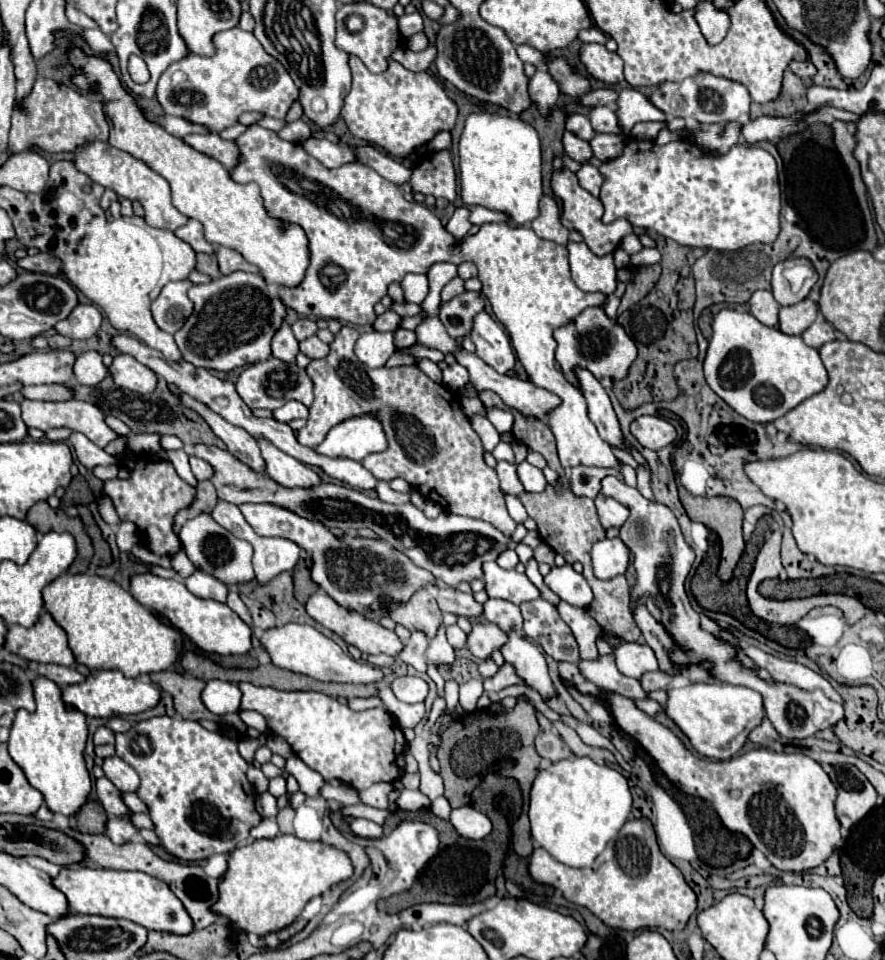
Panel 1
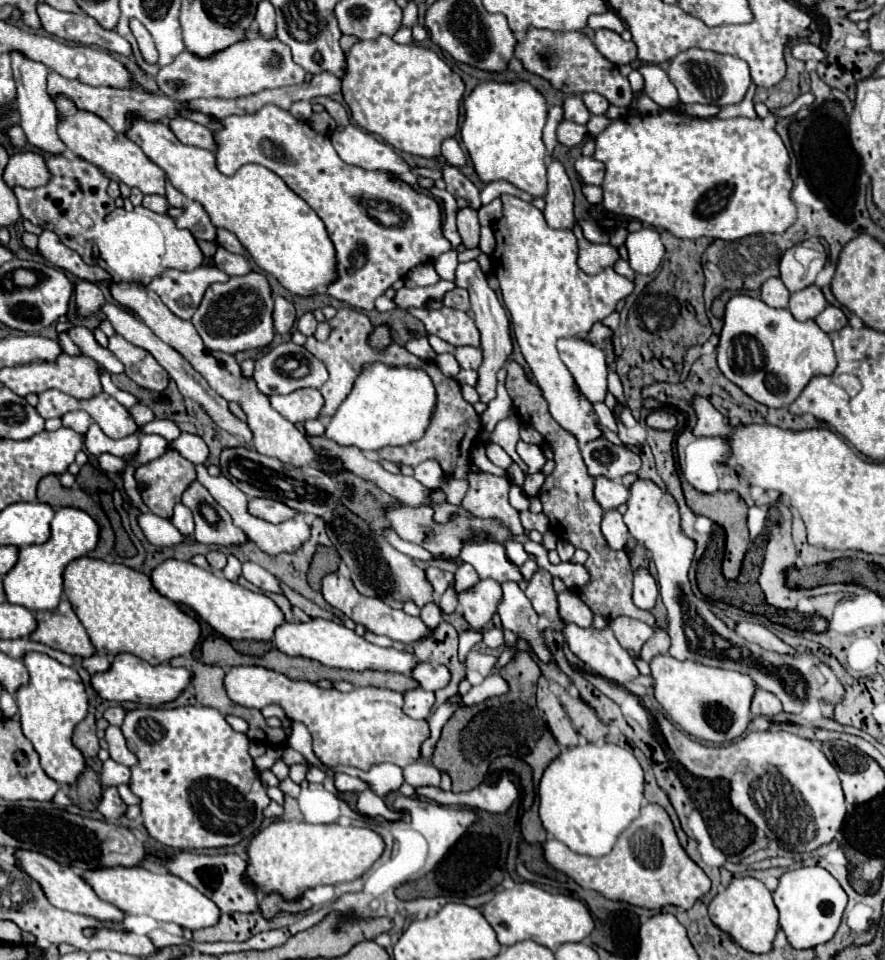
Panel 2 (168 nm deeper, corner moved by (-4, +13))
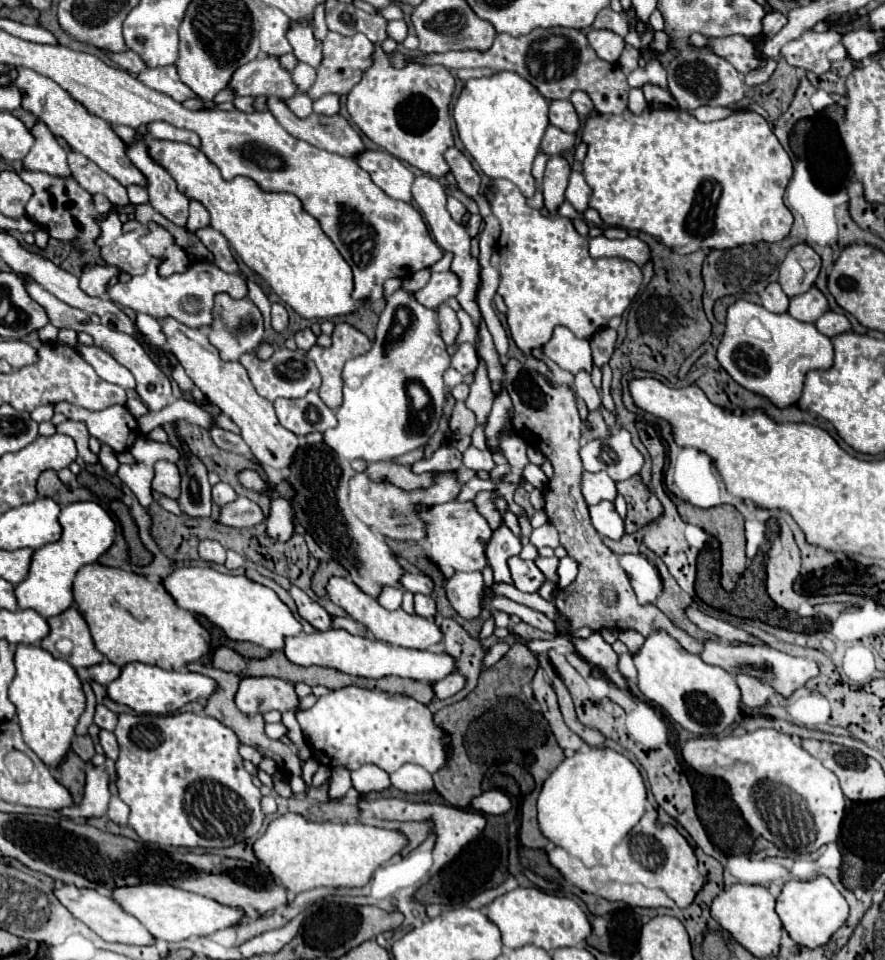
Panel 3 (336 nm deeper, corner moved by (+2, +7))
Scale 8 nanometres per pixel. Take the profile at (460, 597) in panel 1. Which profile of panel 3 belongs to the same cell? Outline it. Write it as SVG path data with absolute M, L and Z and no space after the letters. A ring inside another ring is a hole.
M404 573L400 577L400 585L410 593L424 593L424 595L430 595L432 587L434 587L432 579L424 573L416 573L416 575L414 573Z

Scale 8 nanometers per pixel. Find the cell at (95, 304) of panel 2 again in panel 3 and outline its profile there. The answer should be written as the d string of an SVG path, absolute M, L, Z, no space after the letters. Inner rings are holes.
M84 265L82 275L80 275L80 287L82 291L86 291L88 295L94 297L102 297L106 291L108 281L116 279L120 275L120 269L116 265Z

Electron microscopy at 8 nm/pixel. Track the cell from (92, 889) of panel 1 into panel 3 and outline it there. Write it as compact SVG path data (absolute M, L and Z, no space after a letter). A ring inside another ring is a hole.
M138 885L138 887L122 887L114 889L114 899L120 903L120 907L128 913L132 913L142 925L148 927L148 931L164 941L184 941L188 937L206 937L226 927L236 927L244 917L242 907L230 907L222 905L214 899L206 899L202 895L182 891L170 885Z

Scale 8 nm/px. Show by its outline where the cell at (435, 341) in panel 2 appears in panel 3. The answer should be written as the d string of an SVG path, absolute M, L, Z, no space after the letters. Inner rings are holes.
M460 309L460 311L457 312L457 318L461 324L461 329L457 336L456 344L447 347L447 351L450 355L455 353L457 347L461 343L474 343L477 337L477 329L475 329L472 319L463 309Z

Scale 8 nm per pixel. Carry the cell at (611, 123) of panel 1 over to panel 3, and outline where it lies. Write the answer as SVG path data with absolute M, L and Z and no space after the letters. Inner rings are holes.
M574 91L570 101L572 101L572 105L574 105L574 109L580 117L588 117L594 111L594 105L592 105L590 97L584 91Z

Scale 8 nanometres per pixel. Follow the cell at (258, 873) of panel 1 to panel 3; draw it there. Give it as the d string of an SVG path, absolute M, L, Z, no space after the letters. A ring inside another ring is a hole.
M286 813L268 825L266 833L254 843L254 853L266 867L272 869L274 877L278 877L288 891L302 893L314 887L364 887L370 881L374 869L402 851L406 843L408 839L400 831L378 829L360 823L314 823L300 813Z

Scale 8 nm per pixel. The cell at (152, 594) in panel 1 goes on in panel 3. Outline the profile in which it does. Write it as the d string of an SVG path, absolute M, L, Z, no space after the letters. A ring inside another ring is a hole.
M180 567L162 583L182 609L208 617L234 641L252 641L270 651L280 651L284 649L286 637L302 633L302 625L288 605L282 603L270 587L248 579L246 575L220 573L212 567Z

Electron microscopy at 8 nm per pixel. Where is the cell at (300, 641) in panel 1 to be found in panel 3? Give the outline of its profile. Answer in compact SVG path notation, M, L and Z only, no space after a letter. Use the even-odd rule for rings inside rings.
M318 631L312 635L296 635L286 639L284 647L286 657L296 663L296 665L320 665L320 667L332 667L338 671L346 671L348 675L358 675L358 677L368 677L368 679L380 679L388 675L396 677L408 677L408 679L418 679L424 683L436 683L444 679L446 675L456 671L454 657L444 653L444 651L416 651L416 649L406 649L406 647L396 647L384 641L360 637L360 635L350 635L348 631Z

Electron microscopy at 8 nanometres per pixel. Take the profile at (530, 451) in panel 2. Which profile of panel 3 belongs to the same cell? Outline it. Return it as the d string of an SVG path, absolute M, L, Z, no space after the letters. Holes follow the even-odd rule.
M512 435L512 437L506 437L506 439L500 439L498 443L502 455L508 459L508 463L514 467L514 471L522 471L526 465L528 465L528 459L526 459L526 441L518 435Z

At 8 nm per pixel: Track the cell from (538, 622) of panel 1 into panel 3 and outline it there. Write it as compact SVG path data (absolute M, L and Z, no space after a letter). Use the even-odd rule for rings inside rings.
M514 555L514 557L508 559L508 567L510 567L510 575L512 575L512 581L514 581L514 587L518 587L520 591L534 593L544 583L544 575L534 565L534 561L524 561L524 559Z

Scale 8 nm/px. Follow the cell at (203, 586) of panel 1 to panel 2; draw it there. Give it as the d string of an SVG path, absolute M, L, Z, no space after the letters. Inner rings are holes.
M212 551L212 553L206 555L206 561L208 561L208 565L212 567L214 573L220 573L224 569L224 565L226 565L226 555L222 555L218 551Z

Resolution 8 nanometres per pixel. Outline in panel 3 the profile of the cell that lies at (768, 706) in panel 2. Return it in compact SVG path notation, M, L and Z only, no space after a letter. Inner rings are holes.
M736 675L736 683L740 687L742 693L742 703L746 707L762 707L770 701L770 695L774 693L774 689L768 683L762 683L758 677L752 675Z

